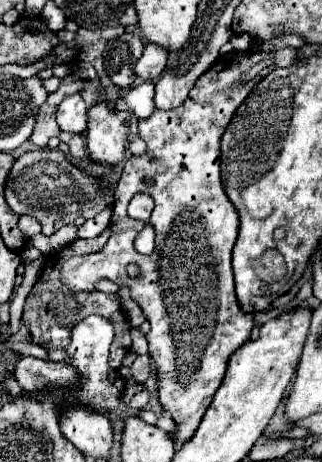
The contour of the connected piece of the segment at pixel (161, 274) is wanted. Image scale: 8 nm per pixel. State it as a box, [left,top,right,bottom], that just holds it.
[60,47,298,443]

